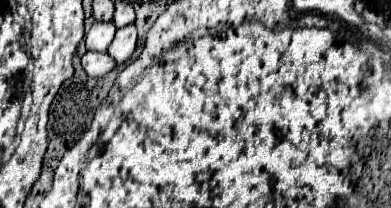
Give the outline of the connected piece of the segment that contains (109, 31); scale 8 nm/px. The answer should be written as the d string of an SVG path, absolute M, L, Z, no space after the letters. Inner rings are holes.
M95 21L89 29L89 33L85 35L85 47L87 51L99 51L99 53L107 53L113 37L115 37L115 25L113 23L101 23Z

